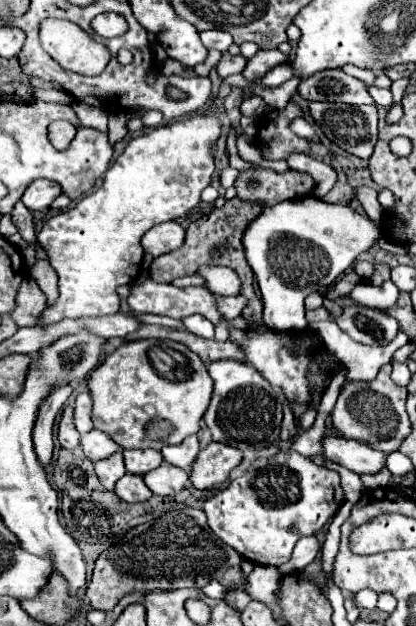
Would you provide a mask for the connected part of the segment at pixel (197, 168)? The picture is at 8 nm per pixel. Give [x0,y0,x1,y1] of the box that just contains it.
[38,114,222,326]

